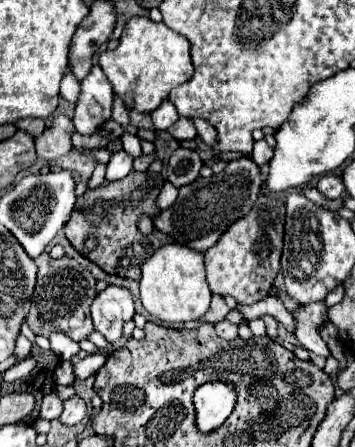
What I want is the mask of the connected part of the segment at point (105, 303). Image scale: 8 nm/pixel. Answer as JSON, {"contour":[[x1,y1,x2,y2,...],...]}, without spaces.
{"contour":[[108,286,92,302,94,330,98,330,108,344,114,344,122,336,122,326,134,316,134,300,126,288]]}

